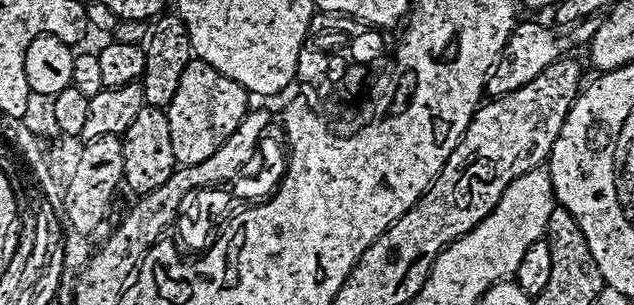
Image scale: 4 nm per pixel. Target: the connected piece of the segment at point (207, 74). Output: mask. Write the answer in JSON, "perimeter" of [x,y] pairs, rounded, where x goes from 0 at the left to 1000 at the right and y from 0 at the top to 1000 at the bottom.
{"perimeter":[[[303,193],[285,243],[273,348],[267,348],[260,370],[271,502],[281,521],[284,511],[290,541],[309,538],[342,505],[342,492],[349,492],[349,479],[361,466],[368,426],[380,400],[391,325],[393,305],[374,282],[374,269],[355,256],[355,243],[320,197]]]}

